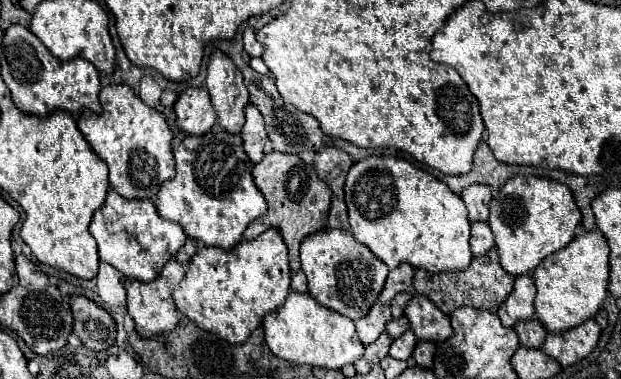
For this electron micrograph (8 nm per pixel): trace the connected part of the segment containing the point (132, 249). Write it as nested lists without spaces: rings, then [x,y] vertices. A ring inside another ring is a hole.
[[[113,190],[107,192],[105,204],[93,214],[93,220],[89,224],[91,236],[97,240],[99,246],[99,258],[103,262],[109,262],[115,266],[123,276],[151,282],[155,276],[159,276],[163,264],[173,258],[173,254],[185,244],[187,234],[183,228],[175,222],[165,220],[155,210],[155,204],[145,200],[127,200]]]

